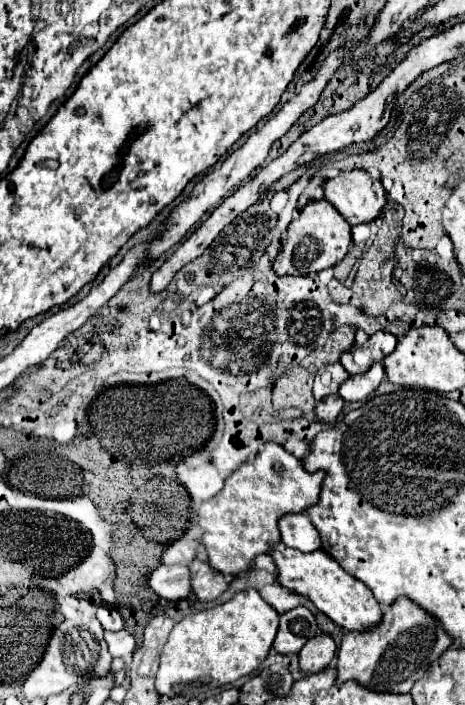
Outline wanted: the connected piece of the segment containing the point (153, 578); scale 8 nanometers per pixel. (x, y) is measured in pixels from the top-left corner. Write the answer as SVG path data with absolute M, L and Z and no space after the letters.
M160 565L148 575L148 585L156 595L168 601L188 599L190 585L190 569L184 565Z

